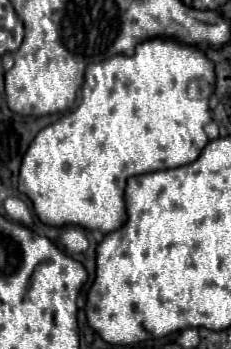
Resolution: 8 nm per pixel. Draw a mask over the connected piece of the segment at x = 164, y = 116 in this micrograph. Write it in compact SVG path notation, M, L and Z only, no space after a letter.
M149 39L135 49L133 57L115 55L103 63L89 65L81 103L57 123L41 129L27 149L19 173L19 191L31 199L35 215L45 225L75 225L103 233L123 227L127 221L125 181L129 177L187 165L201 155L209 141L203 127L211 121L209 95L213 87L215 71L211 71L211 61L195 47L173 39Z

